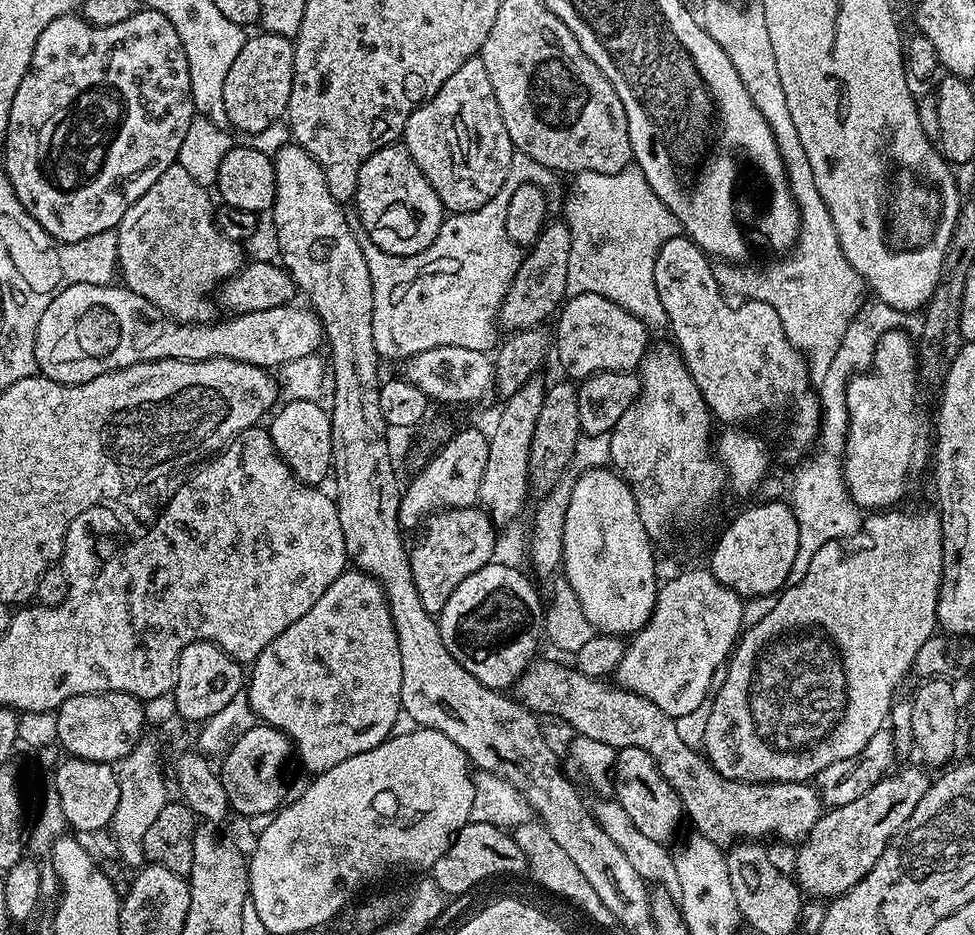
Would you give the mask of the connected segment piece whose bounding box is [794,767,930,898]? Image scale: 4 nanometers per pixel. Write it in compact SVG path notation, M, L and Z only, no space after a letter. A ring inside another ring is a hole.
M923 767L920 768L893 771L870 786L862 798L846 802L846 806L828 808L821 815L818 823L799 841L796 850L794 879L800 885L801 893L812 898L835 898L849 892L870 874L870 870L874 870L874 862L882 858L882 850L886 850L890 838L898 834L906 818L914 814L914 806L922 802L922 794L926 794L930 776Z

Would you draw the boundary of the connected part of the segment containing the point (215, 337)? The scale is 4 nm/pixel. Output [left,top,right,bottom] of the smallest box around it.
[34,283,325,384]

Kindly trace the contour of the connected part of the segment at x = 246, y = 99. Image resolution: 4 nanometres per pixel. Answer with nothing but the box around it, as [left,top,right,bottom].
[222,31,294,134]

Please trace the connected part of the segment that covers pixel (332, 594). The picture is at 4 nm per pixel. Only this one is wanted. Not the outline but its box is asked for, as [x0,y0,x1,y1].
[246,570,402,774]

